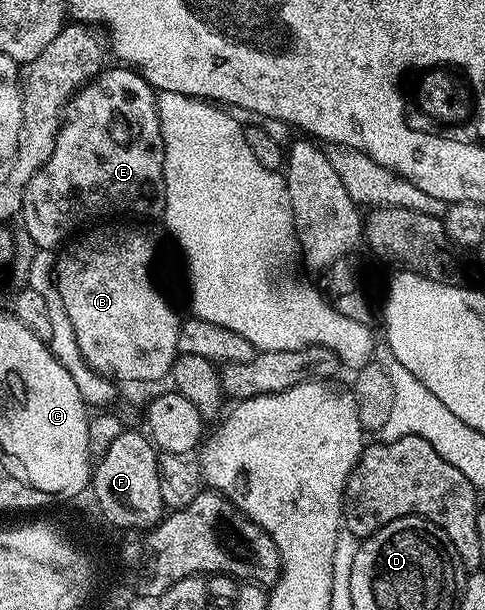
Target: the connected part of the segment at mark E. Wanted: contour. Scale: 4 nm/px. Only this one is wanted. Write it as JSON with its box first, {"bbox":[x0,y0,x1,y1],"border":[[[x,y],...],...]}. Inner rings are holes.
{"bbox":[21,67,165,250],"border":[[[130,67],[111,68],[104,68],[67,102],[53,155],[49,155],[45,167],[41,167],[25,187],[21,222],[35,249],[58,250],[78,225],[94,217],[123,217],[128,213],[131,217],[162,218],[165,207],[163,136],[159,130],[156,90]]]}

